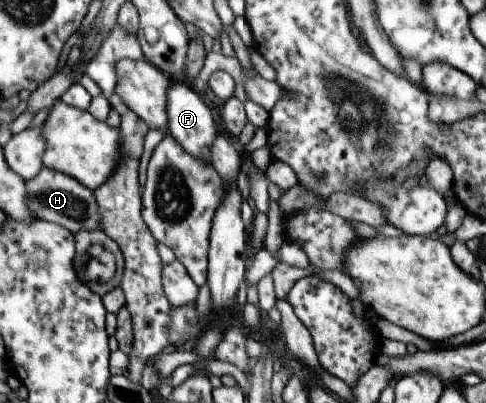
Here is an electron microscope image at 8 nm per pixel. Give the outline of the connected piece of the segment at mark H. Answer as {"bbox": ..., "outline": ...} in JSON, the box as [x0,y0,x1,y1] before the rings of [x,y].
{"bbox":[24,167,99,234],"outline":[[[42,167],[32,178],[24,181],[25,205],[34,219],[59,224],[72,234],[79,230],[99,228],[99,216],[91,190],[75,178]]]}

